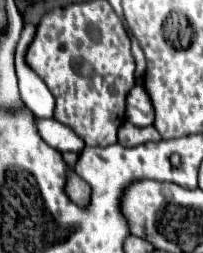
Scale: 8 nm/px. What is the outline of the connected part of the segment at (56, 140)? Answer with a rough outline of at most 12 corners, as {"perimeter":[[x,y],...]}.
{"perimeter":[[35,118],[39,136],[59,152],[85,142],[55,118]]}

